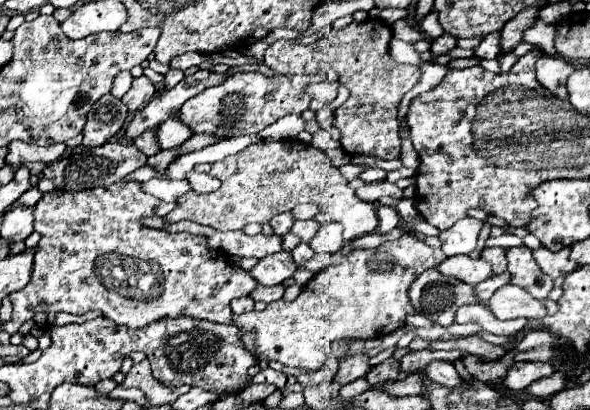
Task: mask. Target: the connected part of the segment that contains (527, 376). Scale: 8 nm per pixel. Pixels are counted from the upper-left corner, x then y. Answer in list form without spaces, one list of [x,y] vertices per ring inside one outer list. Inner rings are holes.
[[[515,363],[513,367],[509,367],[503,383],[507,389],[513,391],[521,391],[525,387],[529,387],[533,381],[551,375],[555,369],[551,363]]]

